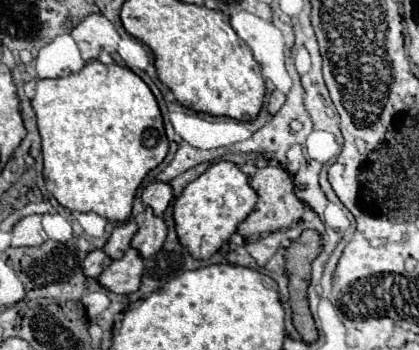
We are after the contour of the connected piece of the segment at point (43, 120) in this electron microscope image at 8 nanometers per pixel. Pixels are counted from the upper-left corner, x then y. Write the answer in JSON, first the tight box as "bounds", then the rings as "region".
{"bounds":[32,61,168,223],"region":[[[90,61],[82,71],[64,79],[40,79],[36,83],[32,107],[42,137],[42,175],[48,193],[52,193],[56,201],[70,211],[92,211],[108,221],[124,223],[132,213],[132,201],[142,179],[158,167],[168,153],[162,115],[148,85],[128,67]]]}

